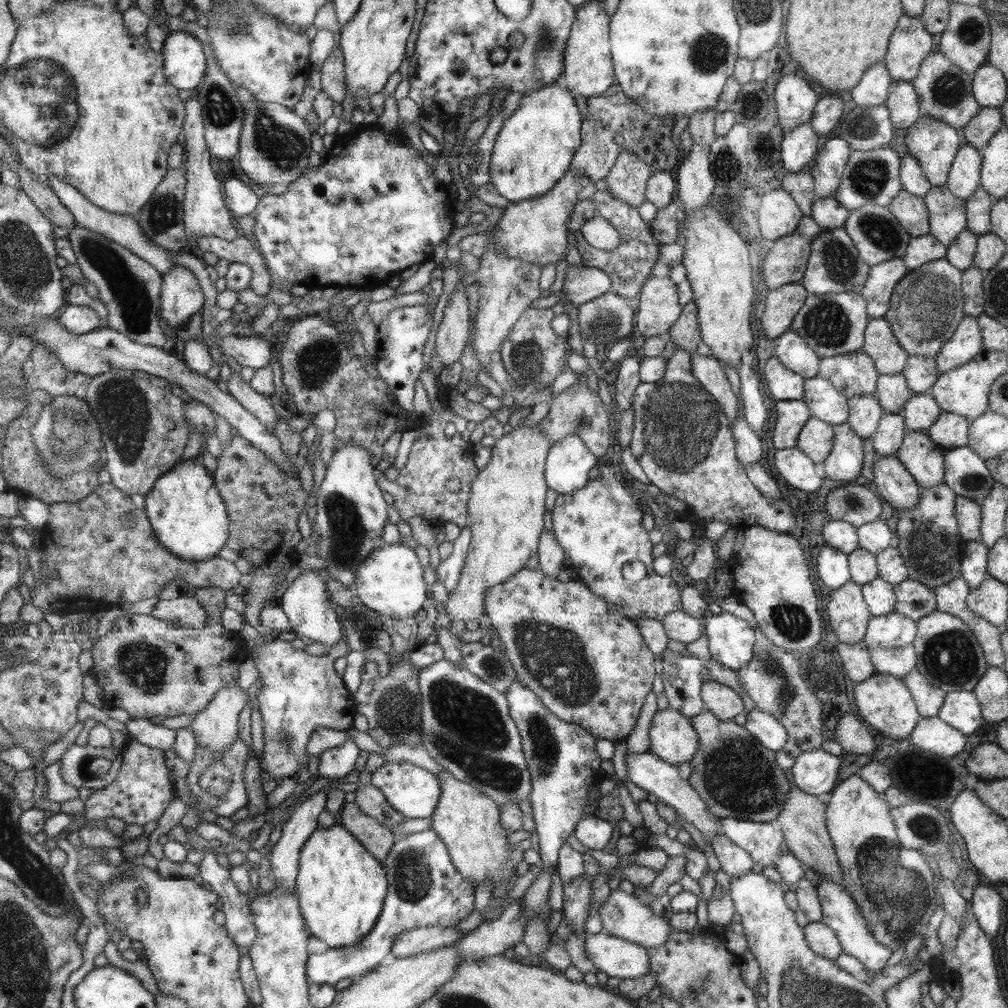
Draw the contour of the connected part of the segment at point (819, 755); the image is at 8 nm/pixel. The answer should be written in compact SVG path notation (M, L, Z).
M807 750L796 757L792 767L792 784L805 793L820 796L836 786L840 758L824 750Z

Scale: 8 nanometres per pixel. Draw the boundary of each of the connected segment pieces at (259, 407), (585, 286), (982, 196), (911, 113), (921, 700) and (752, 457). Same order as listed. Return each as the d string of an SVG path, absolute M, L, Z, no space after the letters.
M229 371L231 375L226 379L228 392L243 405L248 412L251 412L260 422L266 426L268 432L274 436L276 428L277 413L271 405L271 395L258 394L248 383L244 382L241 376Z
M583 263L570 265L565 272L562 296L567 296L574 307L590 302L603 294L611 292L611 280L609 274L594 267L587 267Z
M981 186L970 199L966 201L967 229L980 235L991 233L991 208L996 198L990 196Z
M894 81L891 85L889 98L884 104L890 109L891 123L896 128L908 129L920 119L920 106L918 106L918 93L915 86L907 81Z
M913 670L906 675L903 681L918 705L920 717L938 717L947 692L944 692L941 688L936 688L923 673L917 670Z
M740 415L731 423L731 430L735 436L736 453L745 469L758 462L762 456L762 440L758 440L758 434L750 428L750 424Z

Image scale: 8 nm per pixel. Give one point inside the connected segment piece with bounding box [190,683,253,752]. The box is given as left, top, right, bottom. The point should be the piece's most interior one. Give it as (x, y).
(216, 727)

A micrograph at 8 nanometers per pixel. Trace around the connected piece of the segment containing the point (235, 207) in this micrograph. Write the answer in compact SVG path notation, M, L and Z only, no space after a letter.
M238 176L225 182L225 203L235 218L248 216L255 212L259 203L261 190Z

